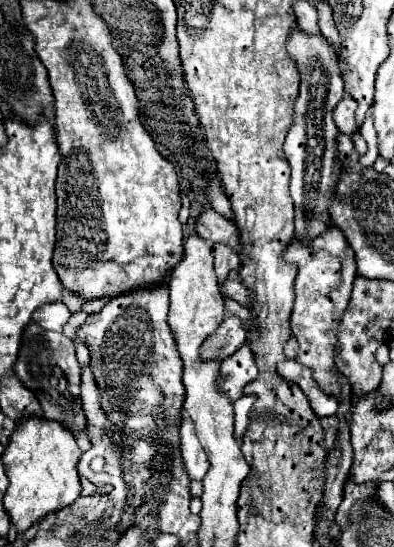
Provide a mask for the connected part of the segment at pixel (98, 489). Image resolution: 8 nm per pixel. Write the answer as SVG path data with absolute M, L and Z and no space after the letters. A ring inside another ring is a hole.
M80 478L80 484L82 484L80 496L94 496L94 494L106 494L106 492L108 492L106 486L96 486L96 484L92 484L92 482L86 480L86 478Z

